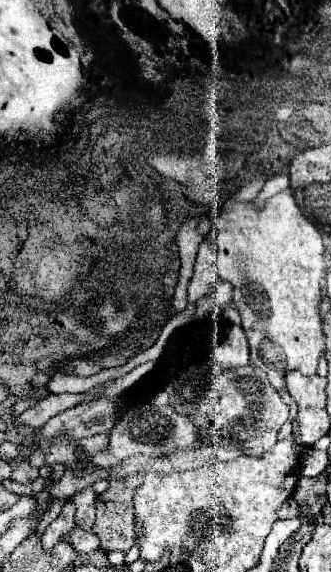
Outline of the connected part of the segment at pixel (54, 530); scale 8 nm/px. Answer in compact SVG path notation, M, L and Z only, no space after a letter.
M68 502L62 508L62 514L48 526L46 534L42 536L42 544L46 548L46 552L52 552L54 544L58 544L58 540L62 540L62 536L70 536L70 532L76 528L74 522L74 504Z

